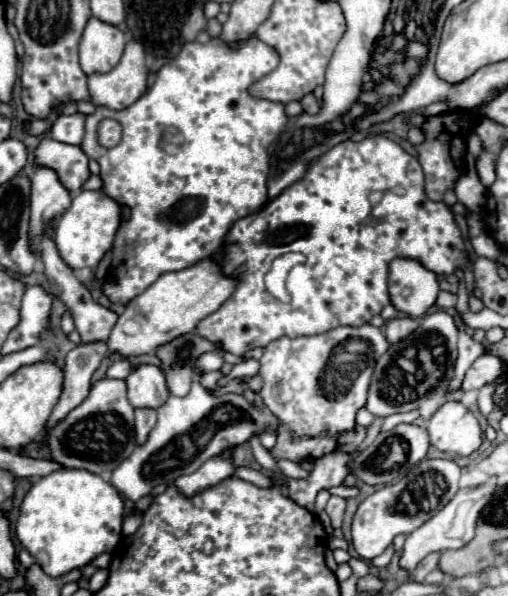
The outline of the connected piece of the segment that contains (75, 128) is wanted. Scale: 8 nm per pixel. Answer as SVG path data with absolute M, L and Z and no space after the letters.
M82 113L58 115L58 119L52 123L50 137L60 143L80 145L82 137L84 137L84 119L86 119L86 115L82 115Z

